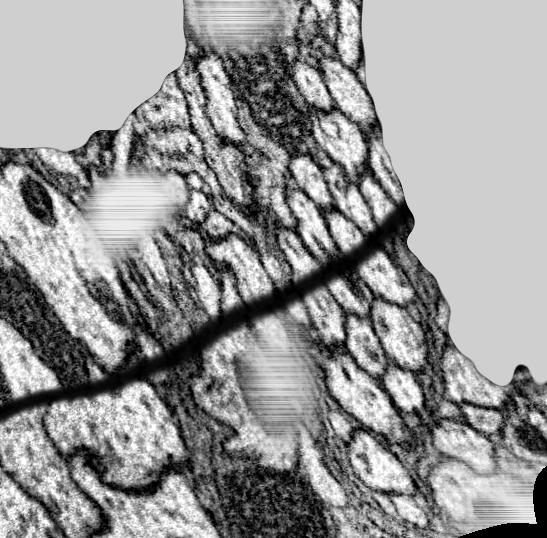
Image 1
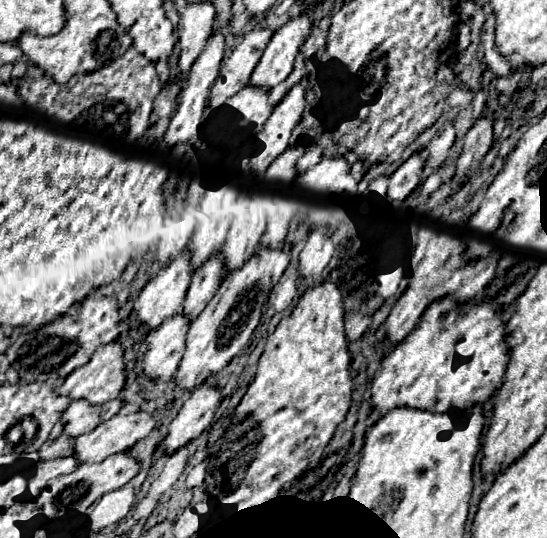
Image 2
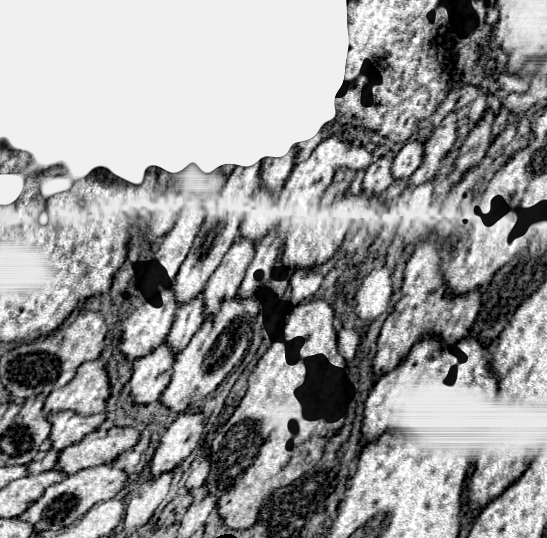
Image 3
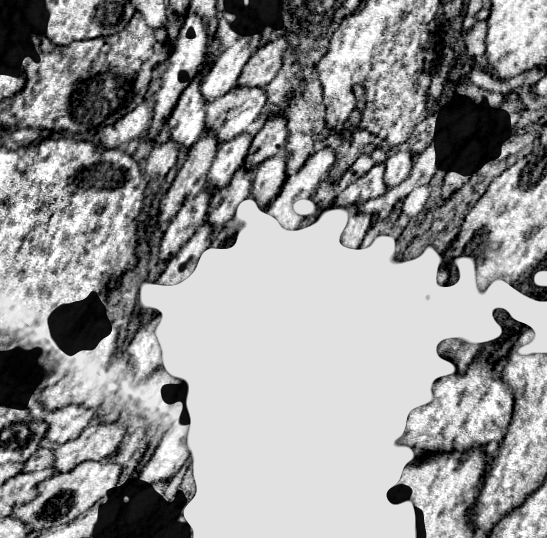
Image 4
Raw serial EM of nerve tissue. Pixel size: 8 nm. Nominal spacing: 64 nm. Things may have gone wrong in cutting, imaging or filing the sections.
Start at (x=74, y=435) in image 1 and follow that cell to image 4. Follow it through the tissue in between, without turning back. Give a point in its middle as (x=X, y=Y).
(x=442, y=410)

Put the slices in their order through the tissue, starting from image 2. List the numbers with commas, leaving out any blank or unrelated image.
2, 3, 4, 1

